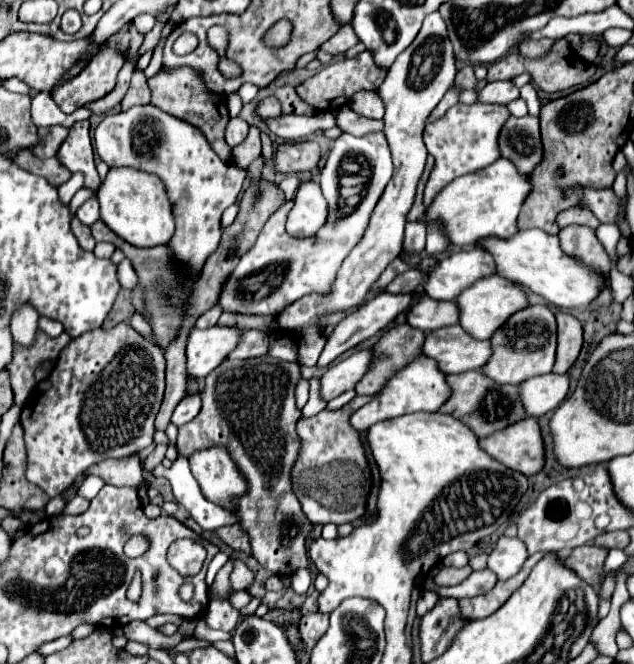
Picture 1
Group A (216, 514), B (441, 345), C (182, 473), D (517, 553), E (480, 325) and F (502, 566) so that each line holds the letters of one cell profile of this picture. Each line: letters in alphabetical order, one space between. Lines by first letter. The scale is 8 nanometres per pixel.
A C
B
D F
E

